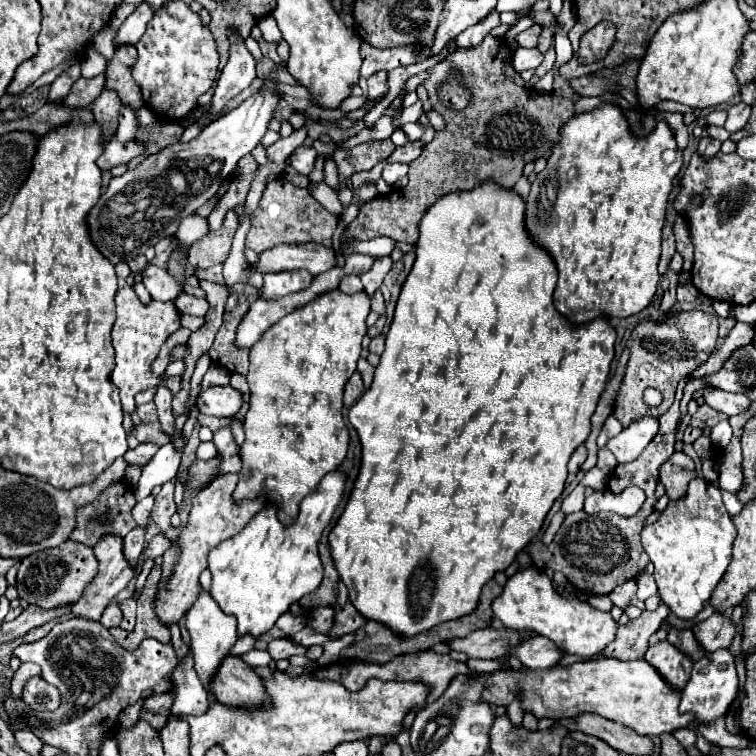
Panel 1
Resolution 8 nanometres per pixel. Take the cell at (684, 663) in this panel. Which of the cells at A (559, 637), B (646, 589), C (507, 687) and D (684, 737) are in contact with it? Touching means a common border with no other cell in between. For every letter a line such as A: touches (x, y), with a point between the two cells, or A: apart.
A: apart
B: apart
C: touches (661, 675)
D: apart

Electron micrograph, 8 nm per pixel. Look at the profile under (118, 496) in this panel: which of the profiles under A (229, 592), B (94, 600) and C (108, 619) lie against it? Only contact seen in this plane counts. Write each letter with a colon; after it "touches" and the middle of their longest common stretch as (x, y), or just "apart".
A: apart
B: touches (107, 534)
C: apart

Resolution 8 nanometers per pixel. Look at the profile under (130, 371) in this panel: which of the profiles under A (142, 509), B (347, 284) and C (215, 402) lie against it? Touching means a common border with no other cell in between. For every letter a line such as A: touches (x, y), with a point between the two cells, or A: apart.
A: apart
B: apart
C: apart

